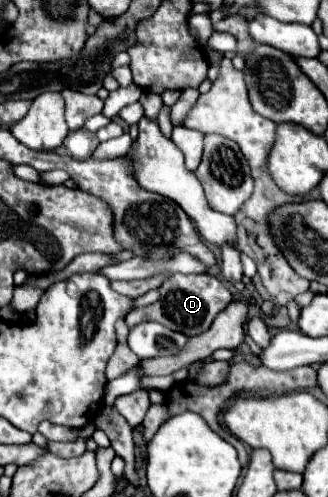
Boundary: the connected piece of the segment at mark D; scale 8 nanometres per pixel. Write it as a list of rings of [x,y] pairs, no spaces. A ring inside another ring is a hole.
[[[174,274],[160,288],[160,300],[144,308],[134,308],[126,316],[128,328],[142,322],[160,322],[170,330],[178,330],[186,336],[198,336],[212,324],[214,316],[232,302],[230,290],[210,274]]]

